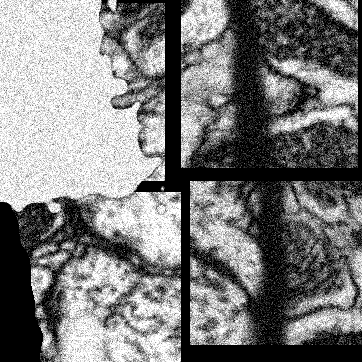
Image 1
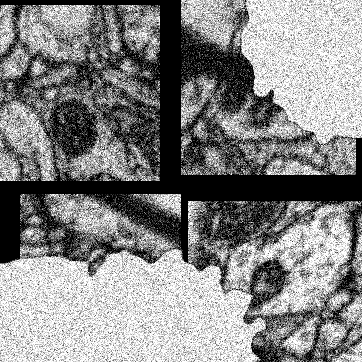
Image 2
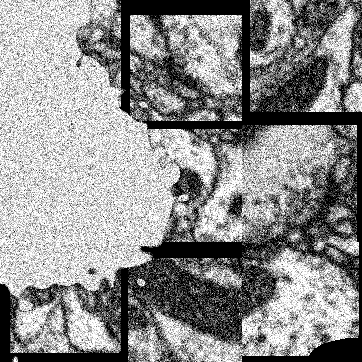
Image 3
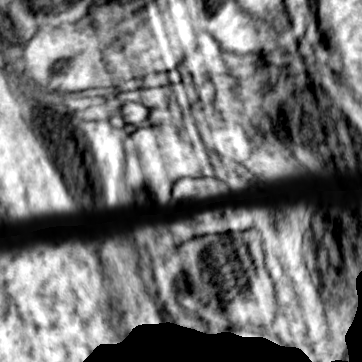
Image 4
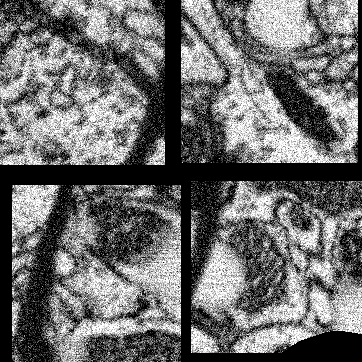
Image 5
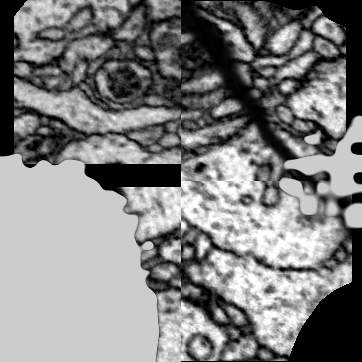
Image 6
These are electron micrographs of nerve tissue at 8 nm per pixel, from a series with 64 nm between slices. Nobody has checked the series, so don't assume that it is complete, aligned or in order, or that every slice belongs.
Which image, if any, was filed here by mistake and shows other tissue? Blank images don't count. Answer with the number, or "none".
6

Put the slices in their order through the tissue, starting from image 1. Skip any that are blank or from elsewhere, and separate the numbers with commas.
1, 5, 4, 2, 3

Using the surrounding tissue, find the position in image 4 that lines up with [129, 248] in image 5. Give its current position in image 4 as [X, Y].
[292, 128]

